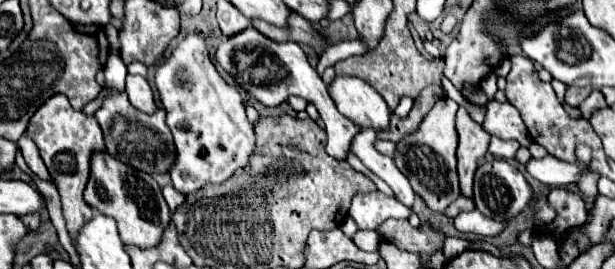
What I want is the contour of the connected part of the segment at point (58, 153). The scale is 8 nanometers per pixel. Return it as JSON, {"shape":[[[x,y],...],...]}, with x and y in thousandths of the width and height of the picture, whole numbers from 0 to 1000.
{"shape":[[[86,353],[76,368],[50,435],[44,502],[63,539],[67,591],[73,599],[73,621],[99,725],[102,799],[109,814],[109,851],[115,888],[125,881],[125,859],[151,807],[151,777],[135,747],[135,703],[145,665],[145,584],[151,561],[171,561],[167,494],[154,435],[135,428],[132,413],[122,413],[112,390],[112,368],[106,353]]]}

